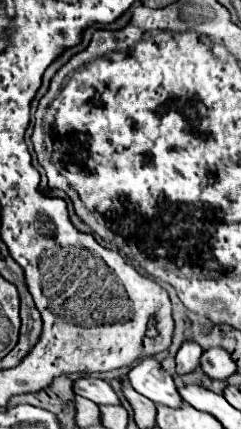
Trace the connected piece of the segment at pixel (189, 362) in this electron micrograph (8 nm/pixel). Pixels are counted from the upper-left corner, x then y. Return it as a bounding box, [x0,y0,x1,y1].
[176,340,202,374]

